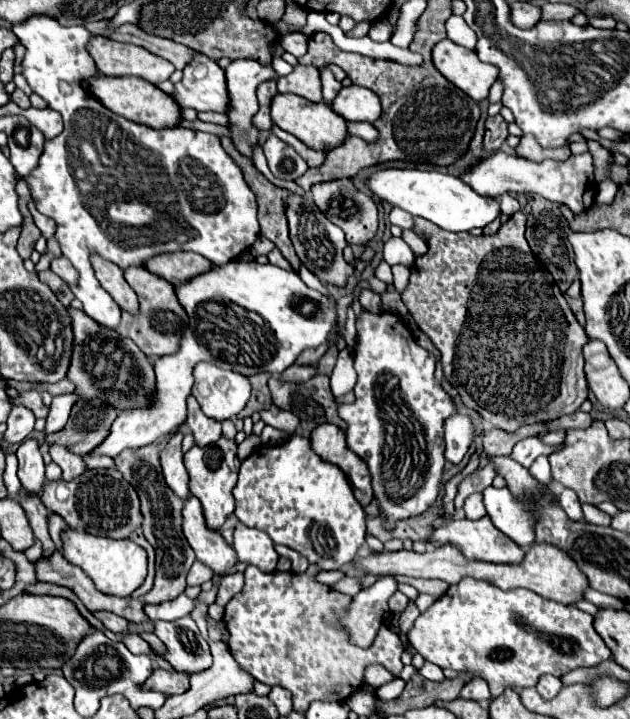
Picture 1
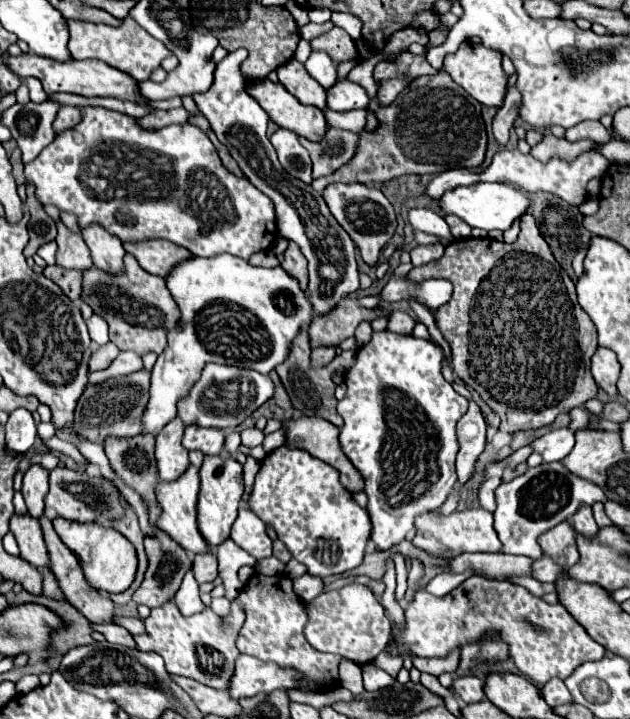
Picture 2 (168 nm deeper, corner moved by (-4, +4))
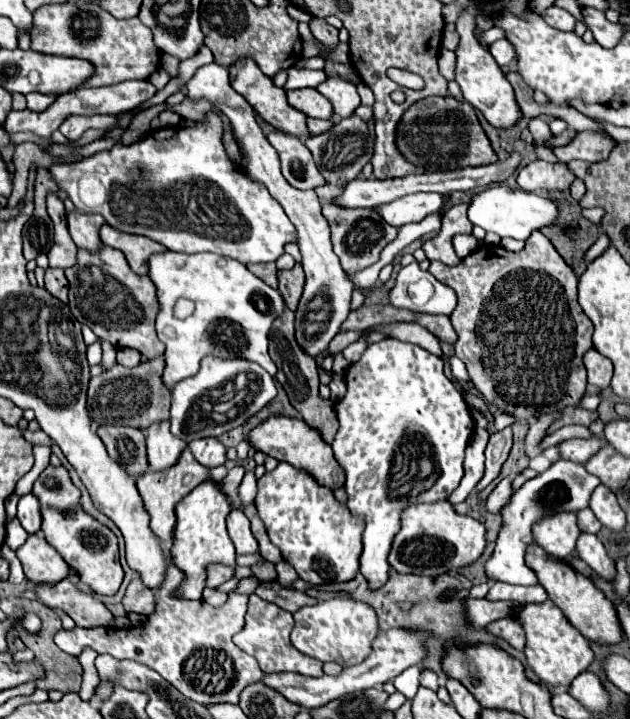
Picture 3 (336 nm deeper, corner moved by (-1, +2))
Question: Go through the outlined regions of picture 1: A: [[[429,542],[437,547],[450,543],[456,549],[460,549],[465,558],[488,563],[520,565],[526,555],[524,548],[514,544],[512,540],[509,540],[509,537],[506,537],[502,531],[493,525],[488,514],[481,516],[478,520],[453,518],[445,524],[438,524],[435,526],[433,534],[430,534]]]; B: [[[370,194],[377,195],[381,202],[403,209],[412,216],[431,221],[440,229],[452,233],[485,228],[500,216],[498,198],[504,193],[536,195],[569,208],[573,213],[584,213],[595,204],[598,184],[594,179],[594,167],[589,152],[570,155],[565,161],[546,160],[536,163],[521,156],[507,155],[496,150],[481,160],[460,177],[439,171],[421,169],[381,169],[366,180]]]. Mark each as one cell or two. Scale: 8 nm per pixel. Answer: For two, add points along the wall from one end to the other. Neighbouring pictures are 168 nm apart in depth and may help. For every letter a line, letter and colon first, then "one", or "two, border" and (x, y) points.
A: one
B: two, border (459, 178), (482, 195), (497, 199)

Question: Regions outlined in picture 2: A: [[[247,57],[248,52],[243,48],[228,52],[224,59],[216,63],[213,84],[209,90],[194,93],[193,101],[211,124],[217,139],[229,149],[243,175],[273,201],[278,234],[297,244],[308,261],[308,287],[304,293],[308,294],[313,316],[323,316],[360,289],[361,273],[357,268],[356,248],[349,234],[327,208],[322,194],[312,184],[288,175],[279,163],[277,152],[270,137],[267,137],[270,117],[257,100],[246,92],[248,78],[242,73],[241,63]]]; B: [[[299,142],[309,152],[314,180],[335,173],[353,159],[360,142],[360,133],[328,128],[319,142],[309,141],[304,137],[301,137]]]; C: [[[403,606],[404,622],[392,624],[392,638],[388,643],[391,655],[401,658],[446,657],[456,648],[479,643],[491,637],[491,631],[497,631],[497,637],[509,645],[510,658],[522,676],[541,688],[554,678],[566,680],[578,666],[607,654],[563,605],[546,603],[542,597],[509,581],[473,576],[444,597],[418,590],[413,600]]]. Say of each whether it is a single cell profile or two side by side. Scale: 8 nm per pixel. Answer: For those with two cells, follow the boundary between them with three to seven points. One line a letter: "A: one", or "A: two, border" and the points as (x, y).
A: one
B: one
C: one

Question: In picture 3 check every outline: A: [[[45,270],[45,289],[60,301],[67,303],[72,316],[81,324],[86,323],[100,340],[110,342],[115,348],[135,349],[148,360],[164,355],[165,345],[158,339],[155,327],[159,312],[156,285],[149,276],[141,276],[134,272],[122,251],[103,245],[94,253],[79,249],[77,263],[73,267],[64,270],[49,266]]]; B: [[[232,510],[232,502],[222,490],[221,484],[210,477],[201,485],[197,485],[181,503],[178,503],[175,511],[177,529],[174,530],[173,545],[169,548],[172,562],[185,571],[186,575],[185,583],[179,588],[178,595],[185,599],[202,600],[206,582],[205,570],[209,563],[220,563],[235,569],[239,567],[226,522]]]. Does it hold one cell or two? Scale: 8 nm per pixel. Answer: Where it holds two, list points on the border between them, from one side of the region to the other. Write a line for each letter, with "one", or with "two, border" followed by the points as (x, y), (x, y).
A: two, border (65, 270), (64, 274), (68, 284), (67, 302)
B: one

